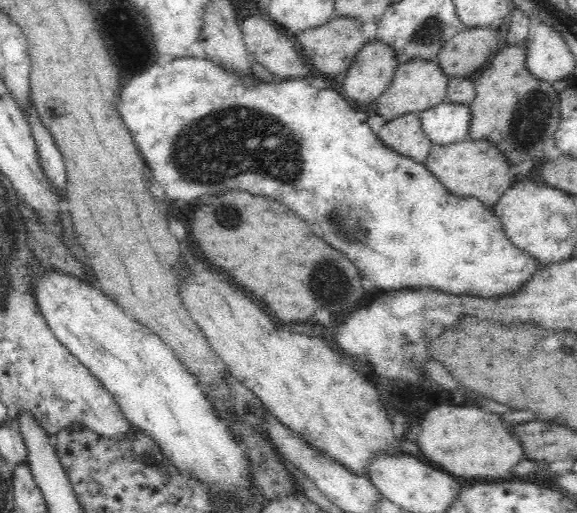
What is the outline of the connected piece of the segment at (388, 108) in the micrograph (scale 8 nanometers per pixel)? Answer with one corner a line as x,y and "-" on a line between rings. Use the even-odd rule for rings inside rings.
437,58
426,61
425,59
412,59
412,61
404,61
397,65
394,77
386,91
378,97
373,104
372,112
381,115
386,121
390,121
395,117
400,117
404,113
419,113
425,109
430,109
434,105
445,101
448,89
449,76
443,72
443,69
438,65

